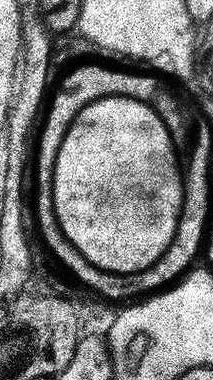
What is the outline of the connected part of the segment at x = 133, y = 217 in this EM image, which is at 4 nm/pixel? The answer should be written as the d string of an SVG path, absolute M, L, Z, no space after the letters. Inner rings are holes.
M103 97L92 102L80 111L75 121L67 128L59 154L56 155L55 173L49 188L51 201L55 204L54 220L58 221L59 229L66 235L69 243L89 259L97 267L110 273L136 273L153 264L161 254L170 249L175 229L179 226L179 212L183 210L183 178L181 165L175 162L175 149L165 123L145 103L134 101L128 97Z

